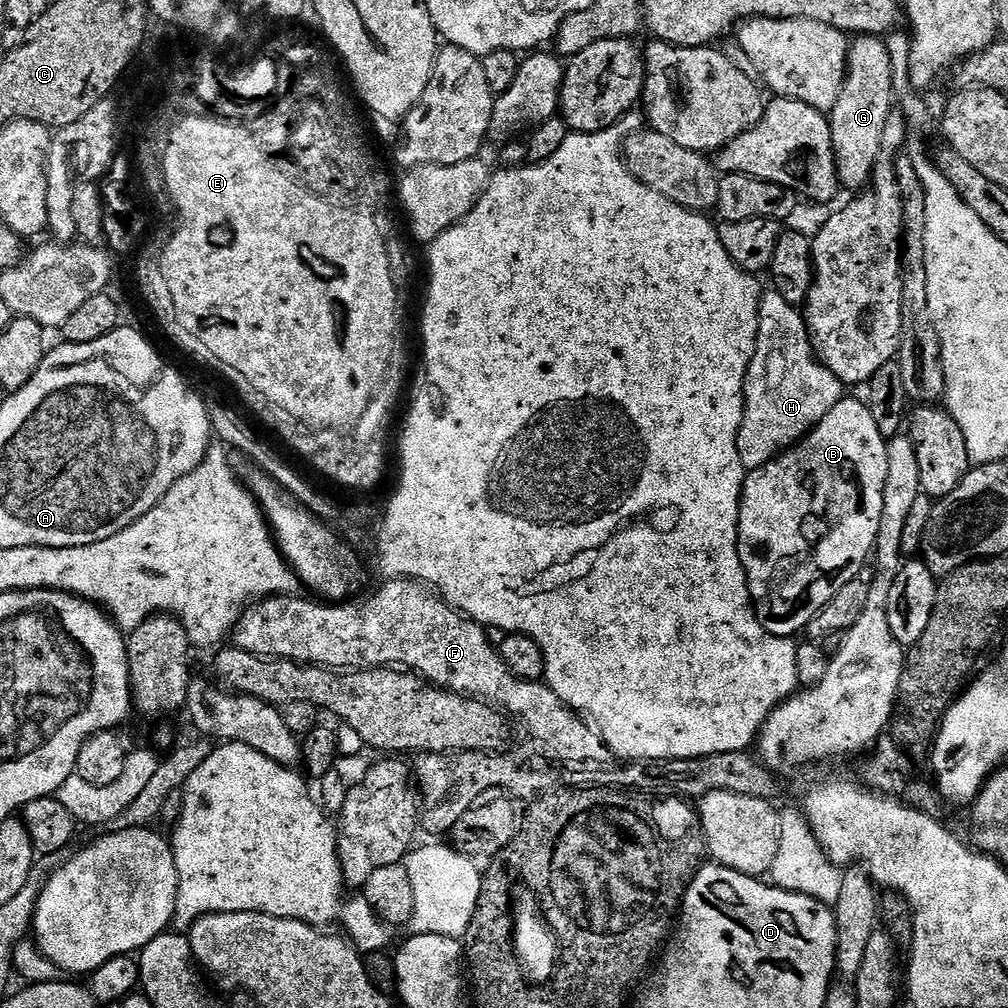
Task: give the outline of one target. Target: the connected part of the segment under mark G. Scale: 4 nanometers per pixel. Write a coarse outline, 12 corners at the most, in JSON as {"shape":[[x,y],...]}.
{"shape":[[849,43],[828,121],[840,187],[871,185],[894,110],[892,56]]}

